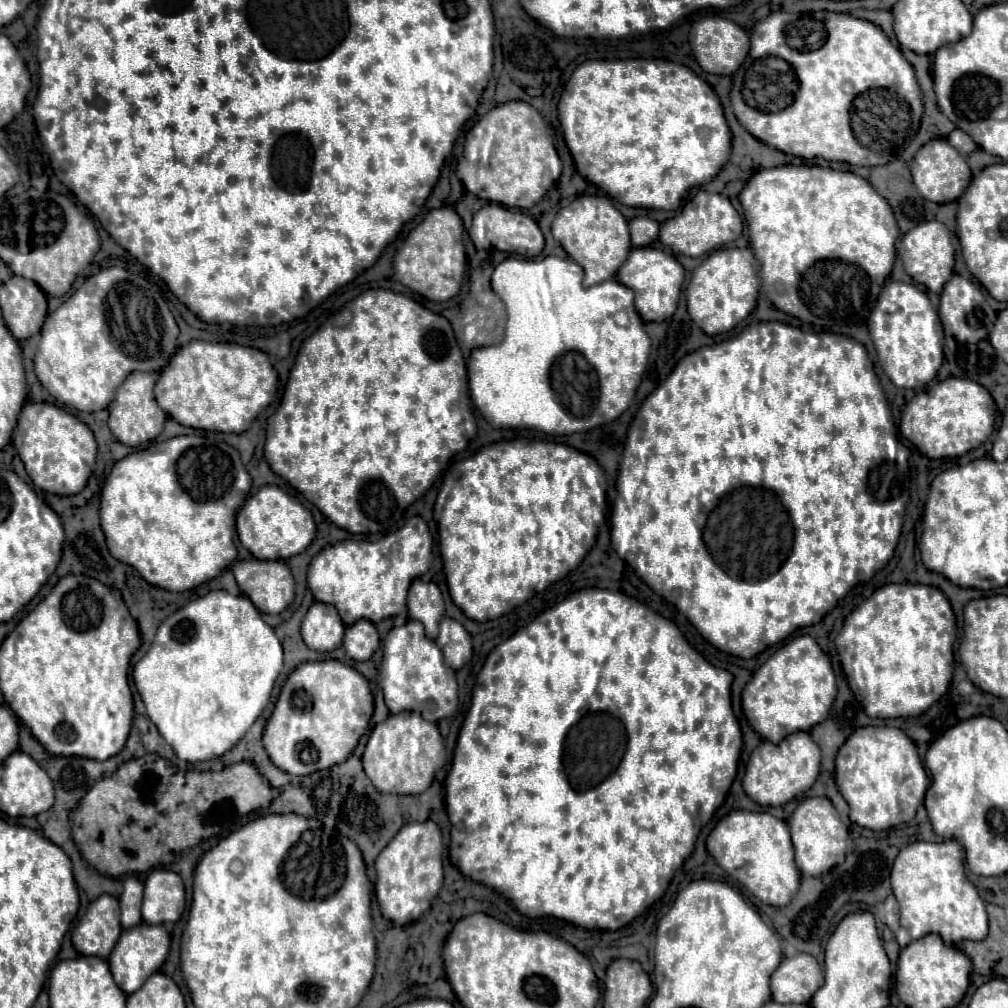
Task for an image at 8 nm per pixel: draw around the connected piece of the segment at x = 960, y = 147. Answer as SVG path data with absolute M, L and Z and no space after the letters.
M955 129L955 131L947 137L947 141L949 141L949 143L951 143L963 157L967 157L971 151L977 149L975 141L973 141L965 131L961 131L961 129Z

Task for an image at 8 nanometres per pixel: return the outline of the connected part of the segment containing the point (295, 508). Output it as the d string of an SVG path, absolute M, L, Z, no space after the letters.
M275 485L261 487L237 513L237 535L245 549L257 559L287 561L293 555L303 553L315 537L313 515L289 493Z

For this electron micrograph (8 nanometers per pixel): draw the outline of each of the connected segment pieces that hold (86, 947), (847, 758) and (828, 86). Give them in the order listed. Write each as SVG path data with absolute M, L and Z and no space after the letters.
M111 895L97 897L71 933L73 947L81 955L107 959L121 935L119 901Z
M897 727L857 729L837 753L835 781L843 799L849 803L851 821L871 831L883 831L911 821L929 787L929 777L915 743Z
M779 11L757 23L750 32L749 59L741 77L737 77L737 73L733 75L731 103L739 123L753 137L777 151L797 155L801 159L819 157L865 167L885 165L897 159L915 137L923 115L921 89L915 79L915 71L887 35L871 21L829 11L799 15Z

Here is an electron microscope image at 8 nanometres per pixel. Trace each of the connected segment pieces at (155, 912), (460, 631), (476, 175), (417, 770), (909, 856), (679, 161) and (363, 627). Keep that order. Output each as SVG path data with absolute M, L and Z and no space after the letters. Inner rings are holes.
M157 869L144 882L141 917L147 925L179 921L185 909L185 889L177 873Z
M445 617L439 625L439 637L435 639L437 647L445 655L445 663L451 669L461 669L473 655L471 647L471 635L465 631L461 623L457 623L451 617Z
M509 101L483 115L466 135L465 155L457 169L457 177L467 191L481 199L517 209L531 209L541 201L559 175L561 161L547 131L547 123L539 111L525 101Z
M405 711L389 715L383 723L375 725L363 753L363 769L379 793L419 795L431 781L435 771L445 765L445 745L435 723L425 721L419 713Z
M953 839L943 843L915 841L899 851L891 869L891 887L901 909L901 927L905 927L913 939L937 933L945 945L959 945L961 941L981 941L987 937L987 911L975 885L965 875L961 855L961 845Z
M665 59L585 61L561 93L559 123L579 175L629 207L677 211L687 191L709 183L731 151L731 131L715 91L689 67Z
M361 619L347 627L345 641L343 641L343 649L345 649L347 657L351 657L355 661L367 661L367 659L371 659L371 655L375 653L377 647L379 647L379 635L371 621Z

